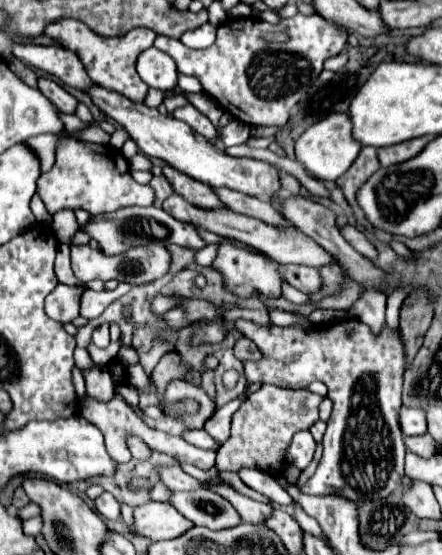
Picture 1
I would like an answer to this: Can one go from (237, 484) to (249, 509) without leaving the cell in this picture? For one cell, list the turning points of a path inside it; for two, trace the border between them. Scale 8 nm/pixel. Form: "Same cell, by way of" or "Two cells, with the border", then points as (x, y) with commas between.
Two cells, with the border (219, 475), (221, 481), (228, 483), (236, 492), (239, 492), (244, 496), (248, 496), (248, 498), (251, 498), (252, 500), (272, 504)

